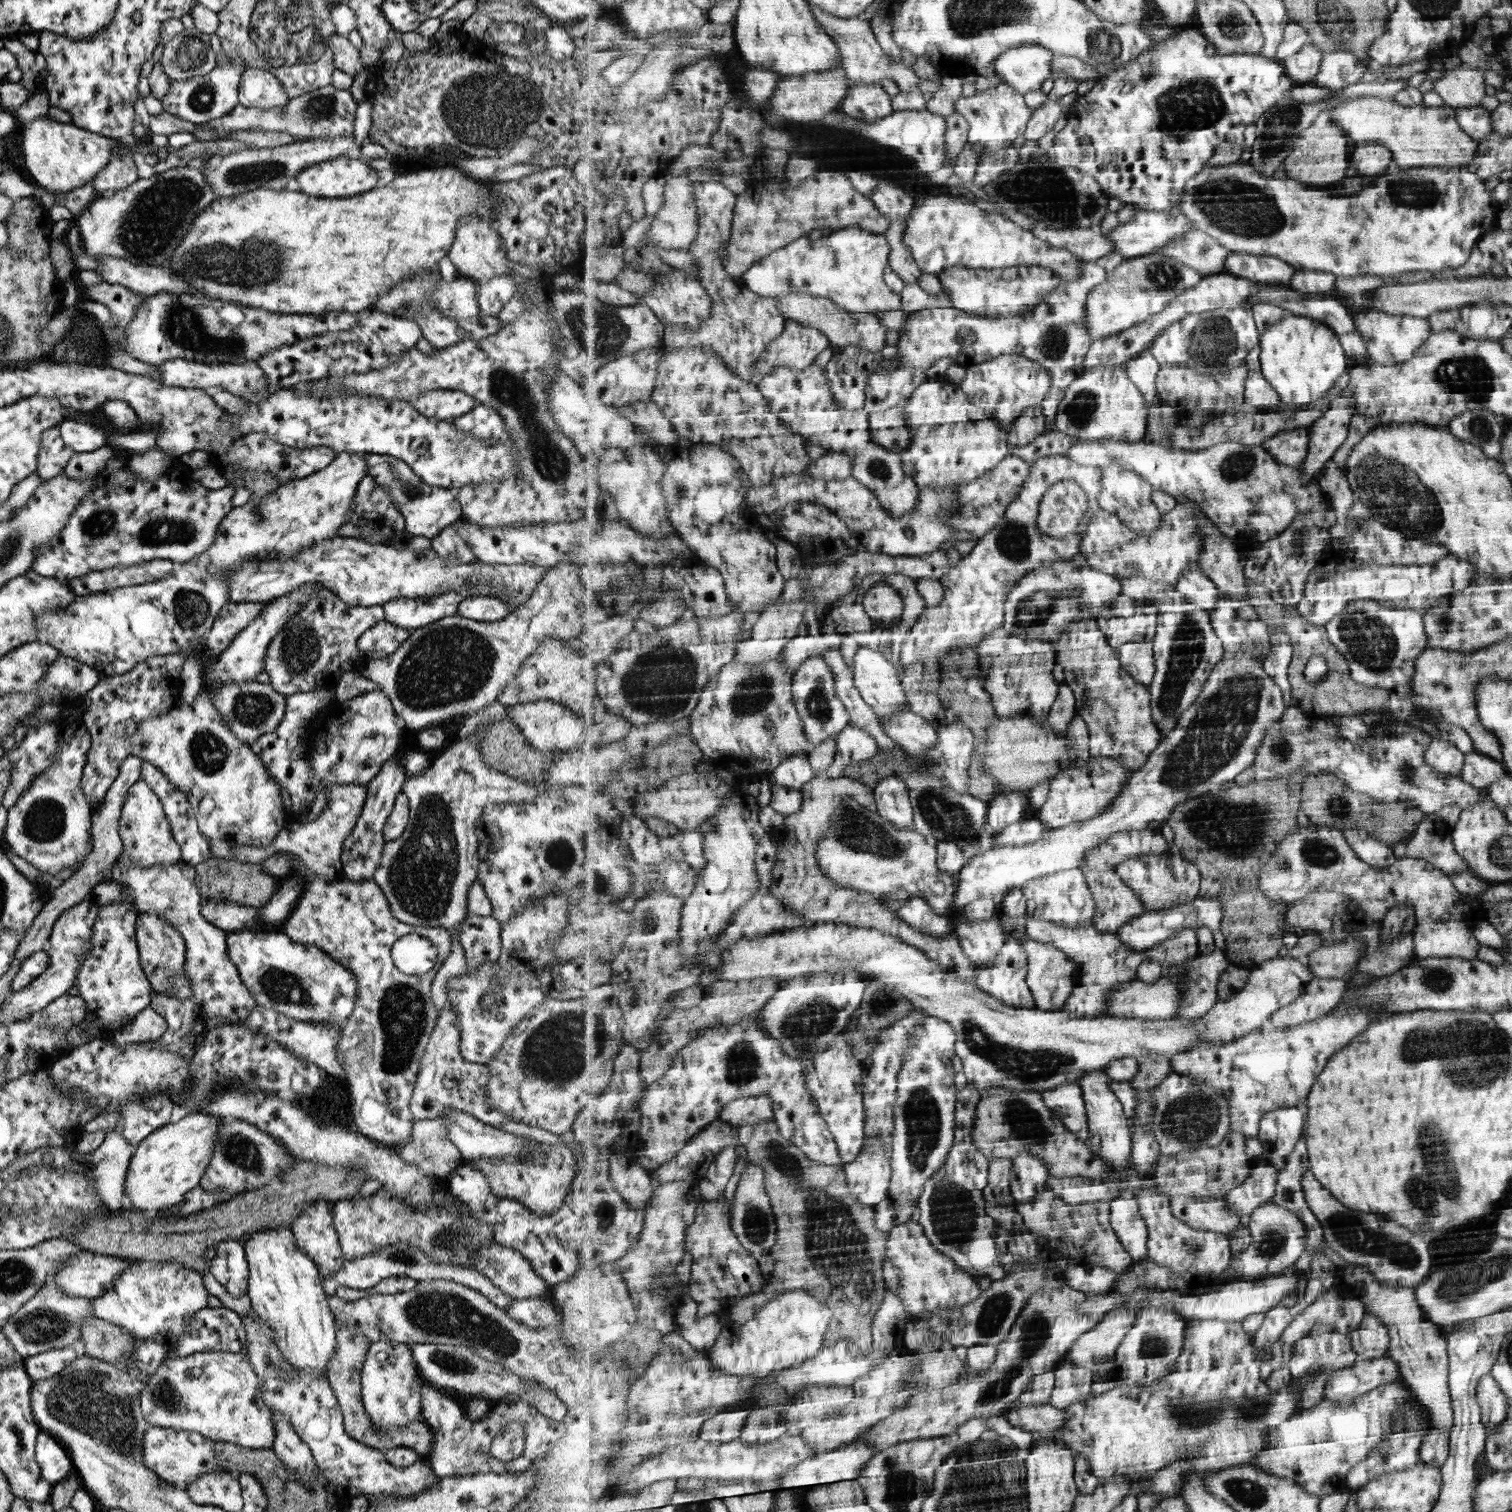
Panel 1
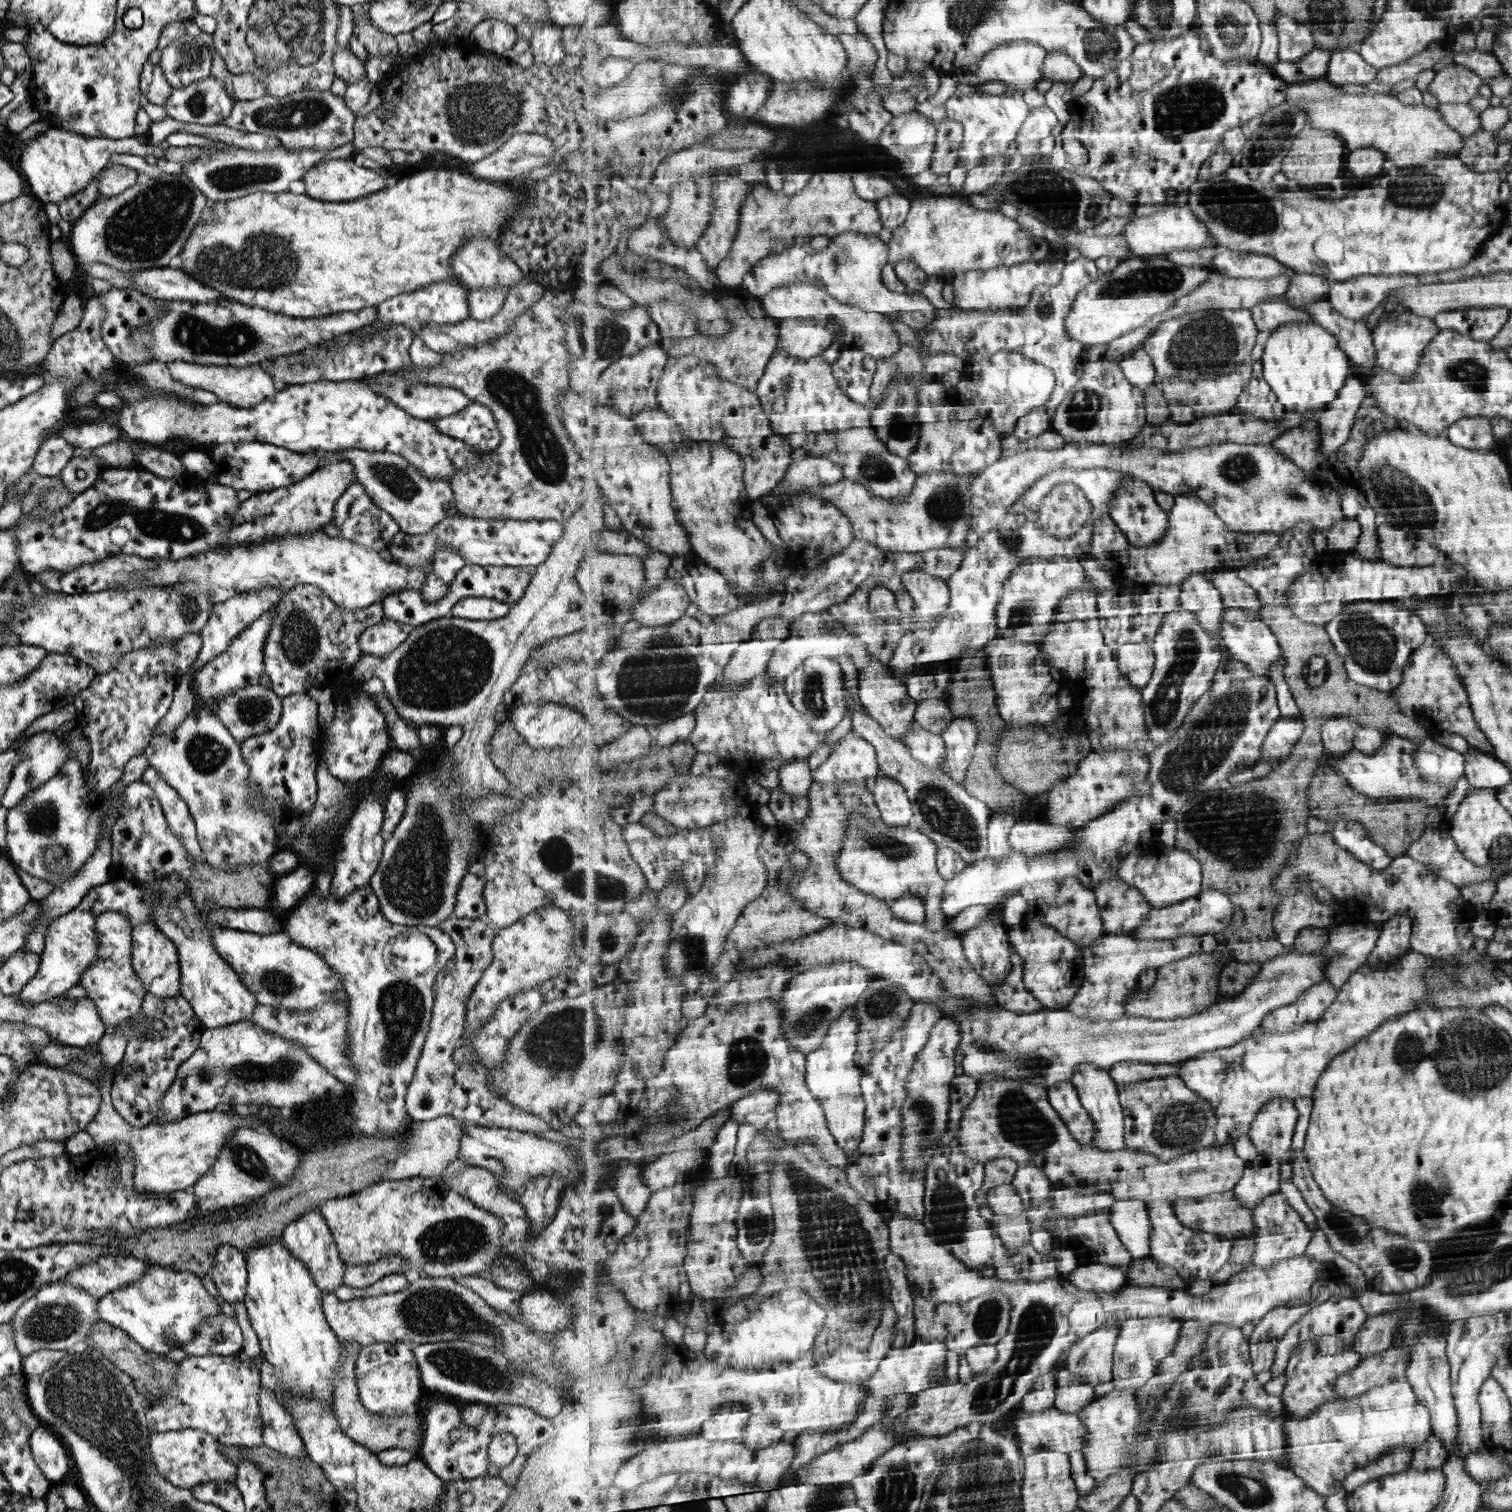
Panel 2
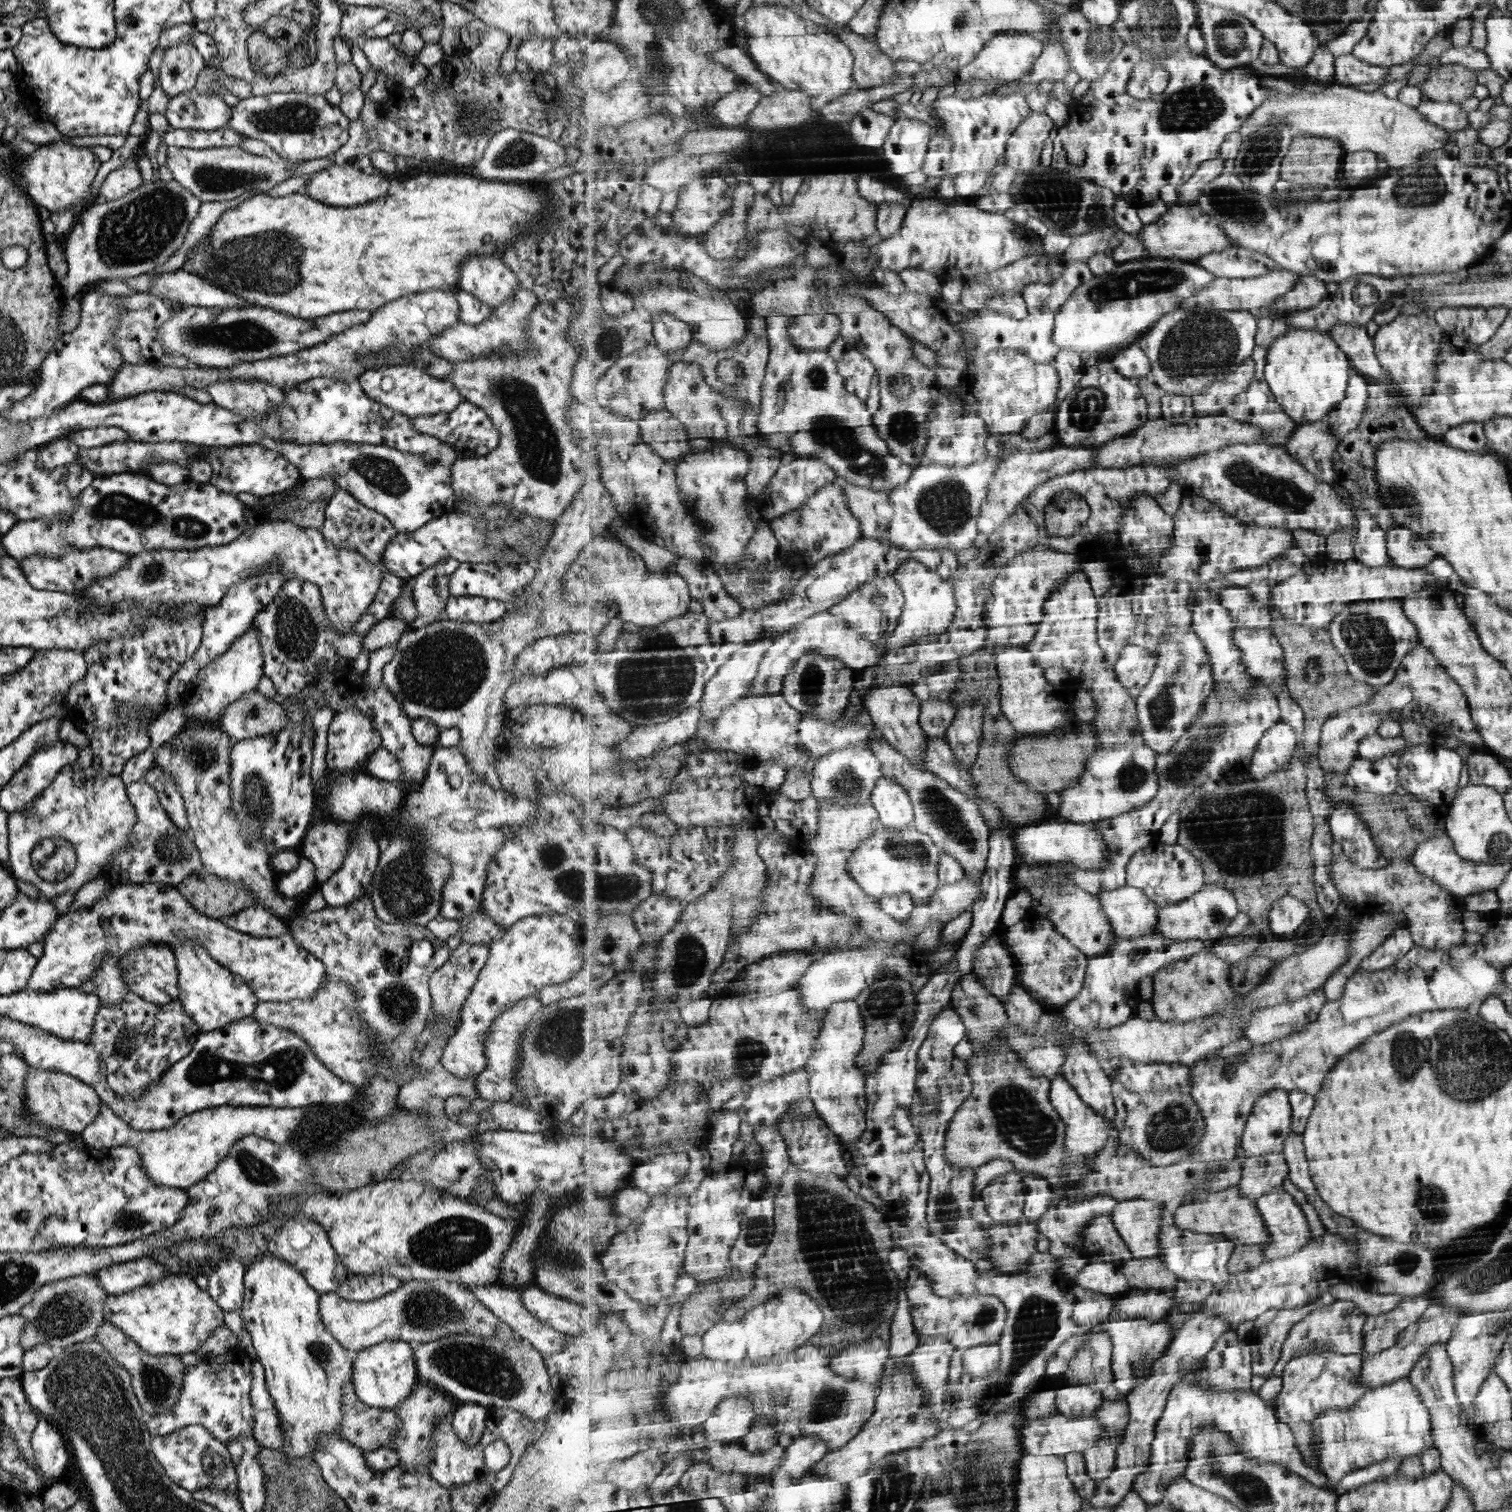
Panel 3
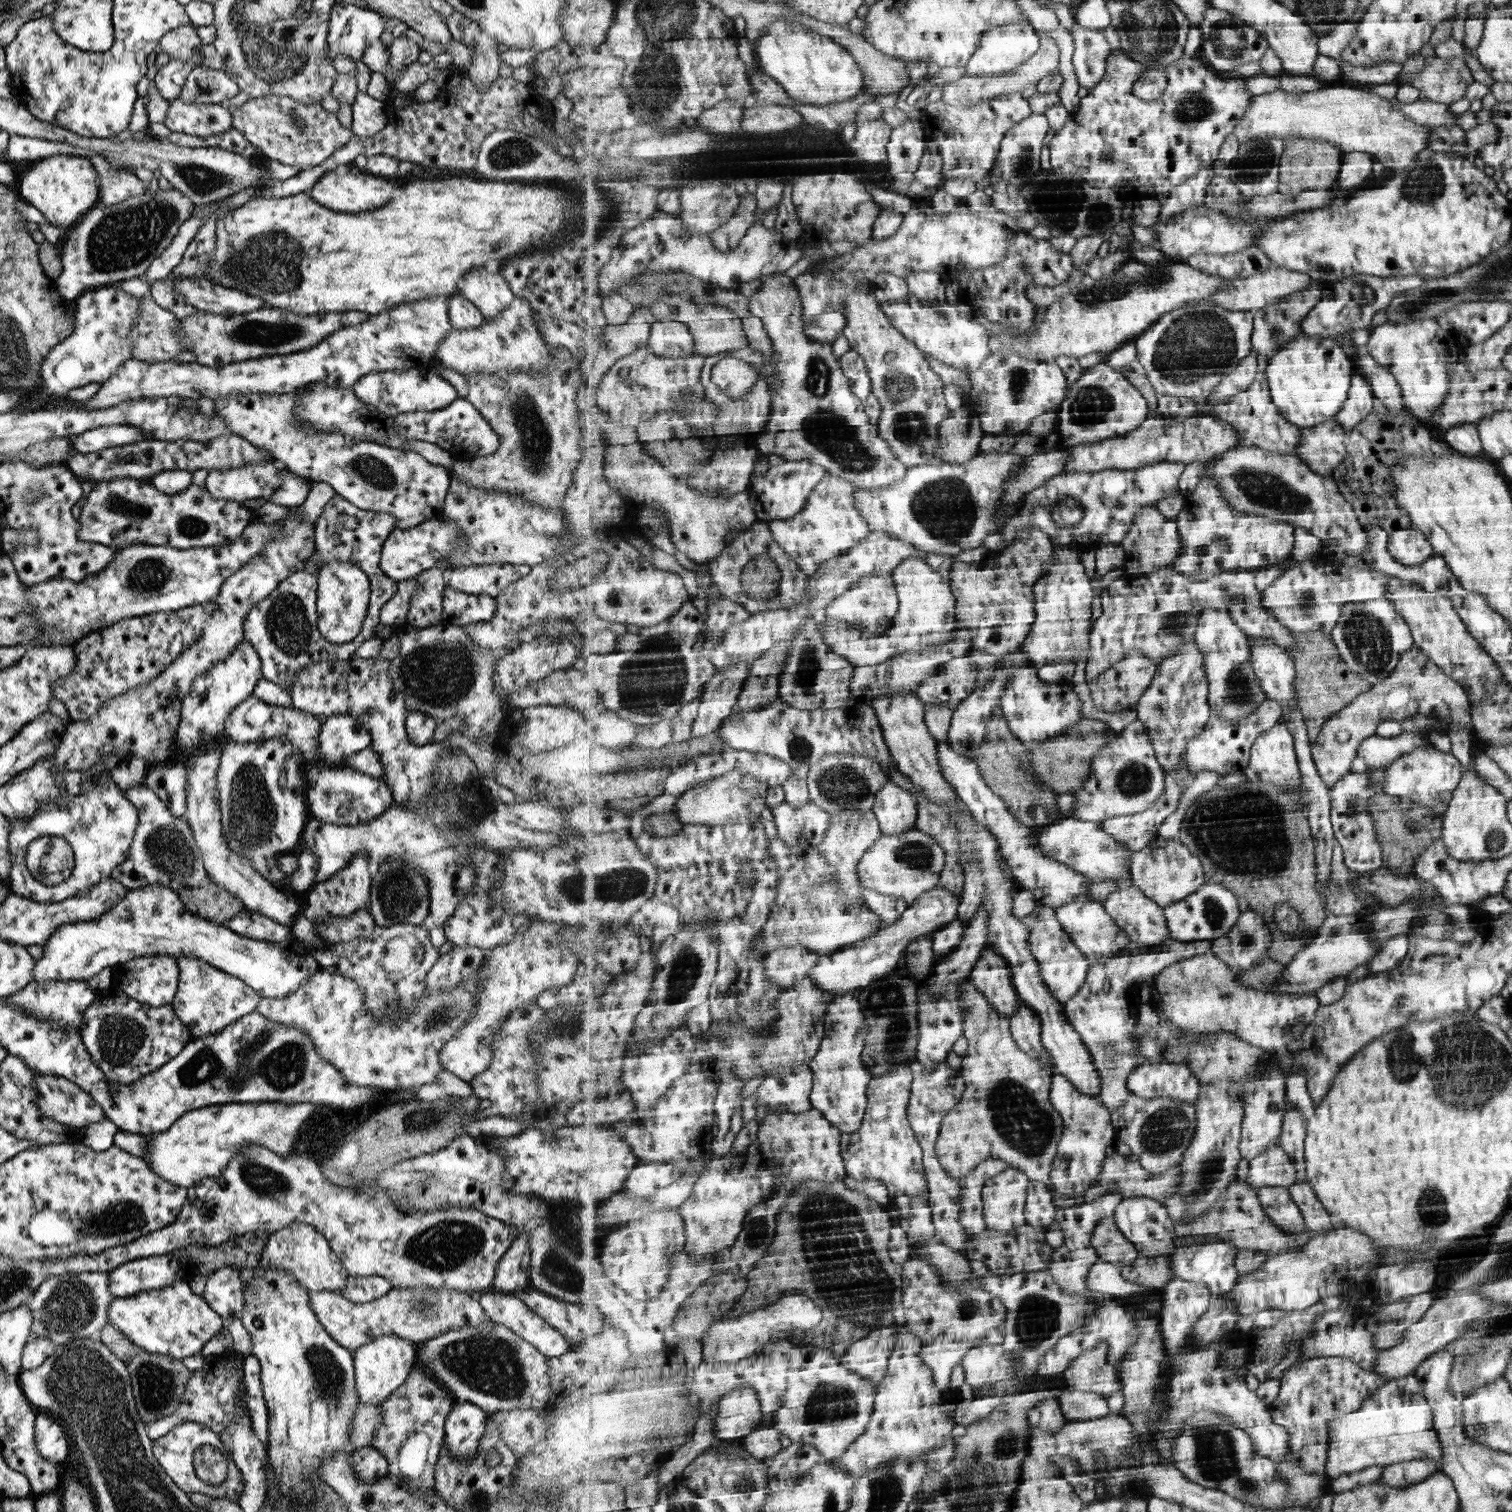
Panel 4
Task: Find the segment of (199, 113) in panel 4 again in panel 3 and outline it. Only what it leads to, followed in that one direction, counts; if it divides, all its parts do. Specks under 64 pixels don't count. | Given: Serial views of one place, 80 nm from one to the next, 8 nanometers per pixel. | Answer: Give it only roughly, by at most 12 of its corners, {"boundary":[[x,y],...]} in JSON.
{"boundary":[[211,90],[168,100],[171,129],[212,131],[231,108]]}

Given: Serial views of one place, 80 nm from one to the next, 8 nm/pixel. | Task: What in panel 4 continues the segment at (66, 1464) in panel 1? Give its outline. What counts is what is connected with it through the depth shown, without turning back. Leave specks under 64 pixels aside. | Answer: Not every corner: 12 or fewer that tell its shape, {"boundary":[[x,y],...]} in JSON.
{"boundary":[[49,1414],[34,1418],[41,1460],[59,1467],[67,1458],[63,1427]]}

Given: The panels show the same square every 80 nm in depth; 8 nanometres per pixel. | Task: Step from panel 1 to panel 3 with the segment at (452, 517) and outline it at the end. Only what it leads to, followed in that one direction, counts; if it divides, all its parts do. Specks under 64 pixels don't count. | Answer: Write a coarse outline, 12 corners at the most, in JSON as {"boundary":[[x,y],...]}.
{"boundary":[[261,438],[397,533],[453,513],[449,469],[375,444]]}

